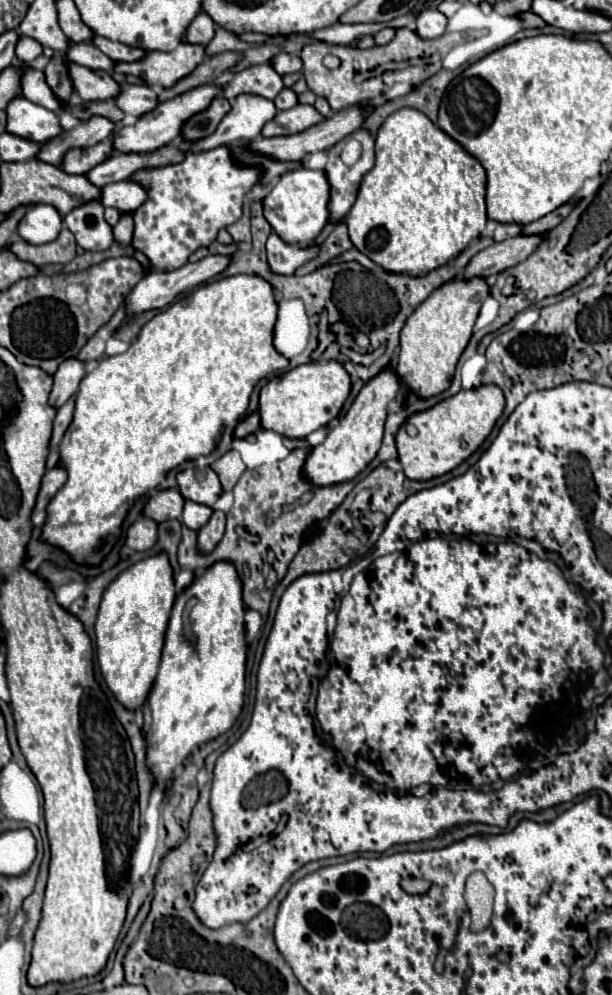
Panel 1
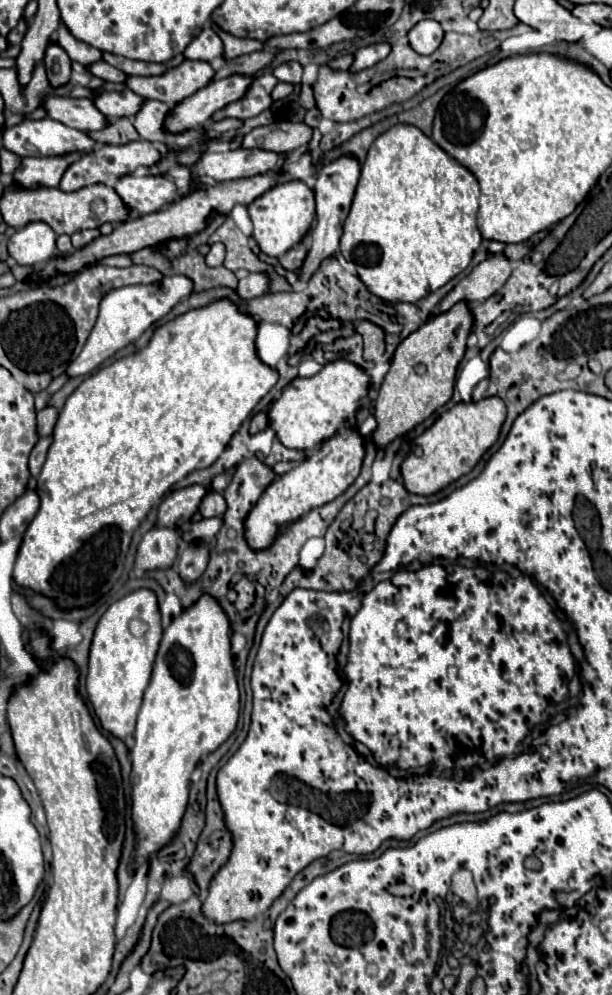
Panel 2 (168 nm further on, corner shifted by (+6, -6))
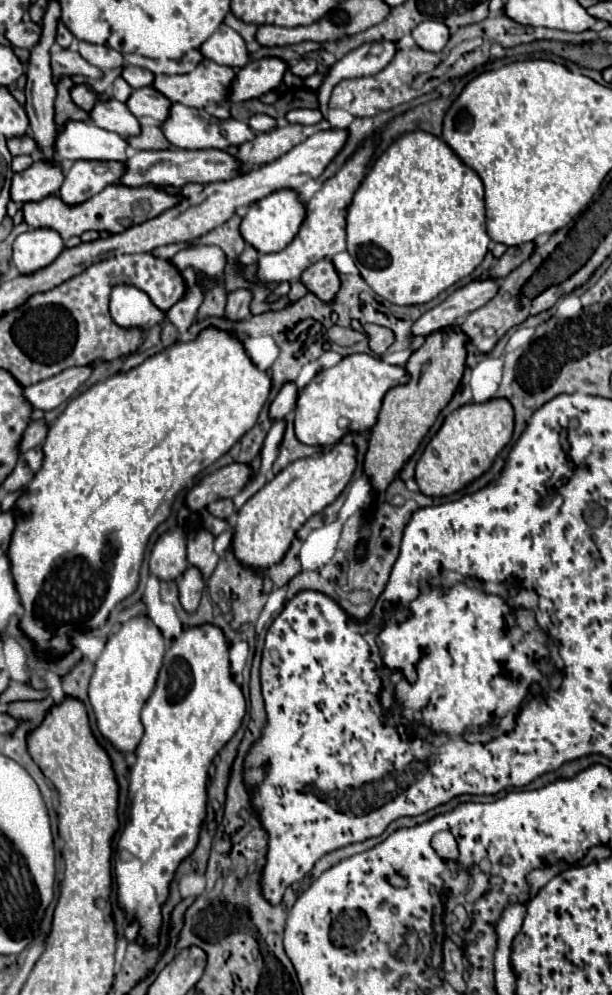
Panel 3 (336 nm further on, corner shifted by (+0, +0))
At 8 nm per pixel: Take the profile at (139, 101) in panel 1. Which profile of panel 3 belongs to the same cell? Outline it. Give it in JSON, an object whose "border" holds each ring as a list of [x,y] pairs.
{"border":[[[174,103],[170,107],[170,117],[164,121],[162,131],[164,131],[166,139],[180,149],[226,149],[226,147],[232,147],[232,145],[240,147],[242,143],[254,139],[254,131],[248,127],[248,123],[236,121],[236,119],[220,121],[204,109],[188,107],[188,105],[182,105],[182,103]]]}

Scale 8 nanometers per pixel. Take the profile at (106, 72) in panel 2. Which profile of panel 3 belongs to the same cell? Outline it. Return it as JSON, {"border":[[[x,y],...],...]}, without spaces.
{"border":[[[128,65],[122,73],[122,77],[134,87],[134,89],[140,89],[140,87],[150,87],[154,83],[154,73],[150,73],[148,69],[140,69],[140,67],[132,67]]]}

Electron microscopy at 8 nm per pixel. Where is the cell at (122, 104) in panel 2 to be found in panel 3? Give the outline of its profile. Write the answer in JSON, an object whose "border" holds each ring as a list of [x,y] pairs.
{"border":[[[142,87],[142,89],[134,89],[134,93],[126,105],[138,119],[152,117],[162,123],[170,115],[172,101],[168,97],[164,97],[162,93],[158,93],[154,87]]]}

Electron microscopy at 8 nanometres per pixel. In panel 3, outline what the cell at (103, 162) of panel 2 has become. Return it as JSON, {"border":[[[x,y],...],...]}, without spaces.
{"border":[[[76,161],[60,187],[60,199],[66,205],[80,205],[104,187],[116,183],[124,173],[118,161]]]}

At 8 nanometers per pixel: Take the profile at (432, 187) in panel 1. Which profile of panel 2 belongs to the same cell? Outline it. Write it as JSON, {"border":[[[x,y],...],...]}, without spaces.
{"border":[[[400,123],[390,127],[372,143],[362,163],[362,175],[356,187],[352,209],[344,221],[340,253],[346,261],[354,263],[358,277],[376,297],[390,303],[414,303],[440,289],[468,267],[472,253],[482,241],[476,225],[479,204],[480,188],[476,177],[444,149],[440,149],[430,137],[426,137],[418,127]]]}

